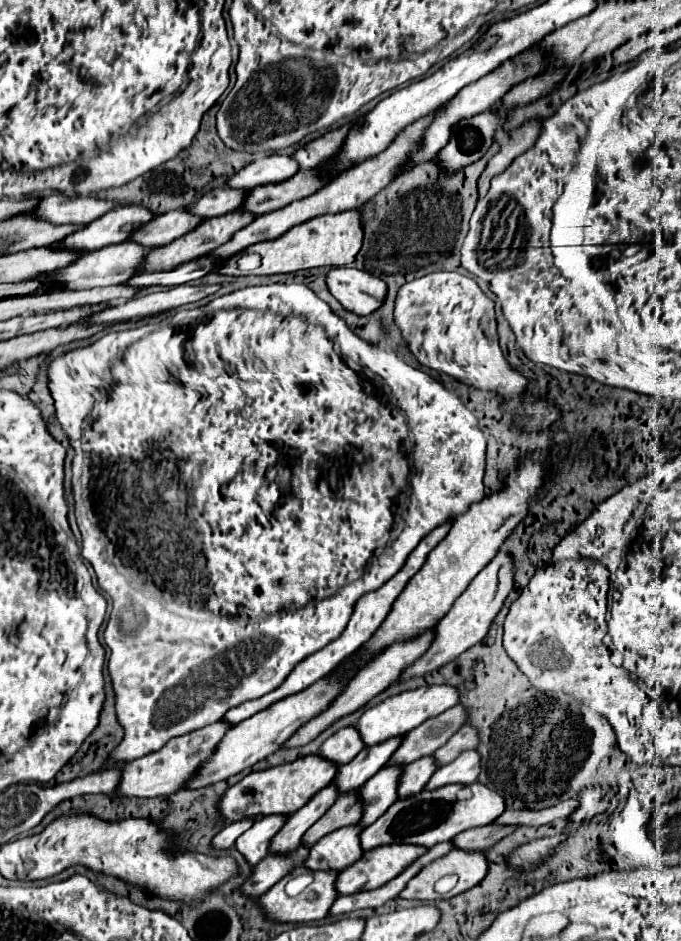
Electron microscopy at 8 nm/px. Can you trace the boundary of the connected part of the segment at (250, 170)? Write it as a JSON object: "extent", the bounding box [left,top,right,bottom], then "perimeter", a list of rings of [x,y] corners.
{"extent":[228,154,298,190],"perimeter":[[[272,154],[262,160],[256,160],[248,166],[244,166],[240,172],[236,172],[228,180],[228,188],[236,190],[252,190],[256,186],[266,184],[278,184],[290,180],[298,172],[298,164],[290,156]]]}

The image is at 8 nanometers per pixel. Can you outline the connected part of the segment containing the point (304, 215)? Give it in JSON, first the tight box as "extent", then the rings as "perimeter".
{"extent":[210,114,430,260],"perimeter":[[[430,114],[426,118],[420,118],[414,124],[406,126],[406,130],[402,130],[402,134],[398,134],[398,138],[390,144],[390,148],[386,148],[382,154],[378,154],[378,158],[370,158],[370,160],[362,162],[360,166],[352,166],[350,170],[346,170],[346,174],[342,172],[340,176],[330,180],[326,186],[322,186],[322,190],[310,194],[308,198],[292,202],[290,206],[284,206],[282,210],[262,214],[262,218],[254,218],[246,228],[238,230],[226,244],[222,244],[214,252],[210,252],[210,256],[218,258],[218,260],[226,260],[226,258],[246,250],[246,246],[250,246],[250,244],[264,242],[264,240],[274,240],[274,238],[282,236],[284,232],[288,232],[292,226],[308,222],[310,218],[324,216],[324,214],[338,214],[338,212],[346,212],[346,210],[356,210],[358,206],[362,206],[362,202],[370,200],[374,194],[378,194],[378,190],[382,190],[384,186],[388,186],[394,180],[398,166],[408,160],[410,150],[422,138],[422,130],[426,128],[426,122],[430,122]]]}

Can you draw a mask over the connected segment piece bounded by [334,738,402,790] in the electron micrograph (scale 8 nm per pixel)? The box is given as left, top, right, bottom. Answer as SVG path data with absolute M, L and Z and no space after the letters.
M388 738L378 746L366 746L366 750L362 750L352 762L338 768L334 782L340 786L340 790L354 790L354 786L362 786L374 772L384 768L390 756L398 750L400 742L402 738Z

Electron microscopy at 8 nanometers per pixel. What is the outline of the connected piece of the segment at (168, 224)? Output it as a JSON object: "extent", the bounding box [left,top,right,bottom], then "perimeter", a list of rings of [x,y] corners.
{"extent":[130,210,200,248],"perimeter":[[[174,210],[170,214],[162,214],[140,226],[138,230],[132,232],[130,240],[138,242],[144,248],[156,248],[170,244],[178,236],[190,232],[200,218],[194,218],[192,214],[186,214],[186,210]]]}

